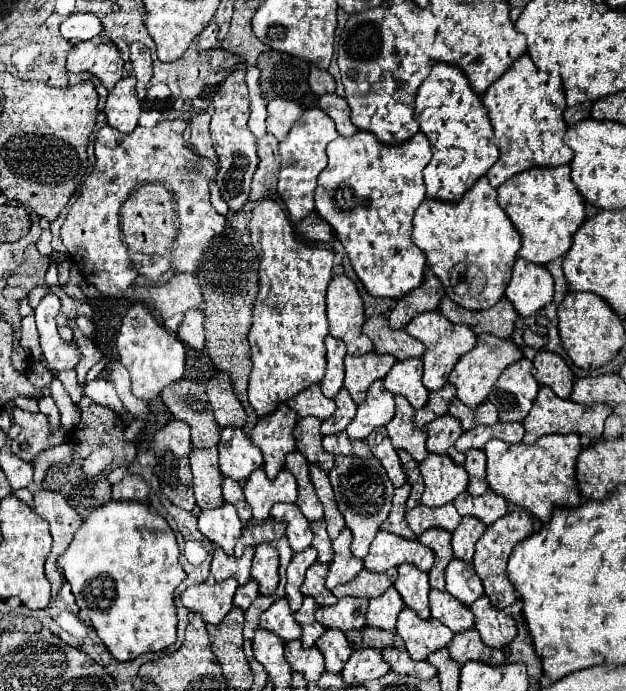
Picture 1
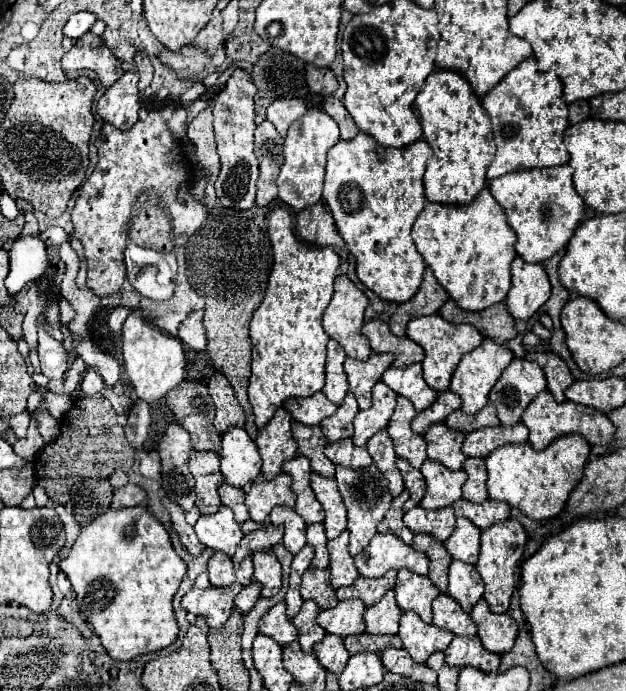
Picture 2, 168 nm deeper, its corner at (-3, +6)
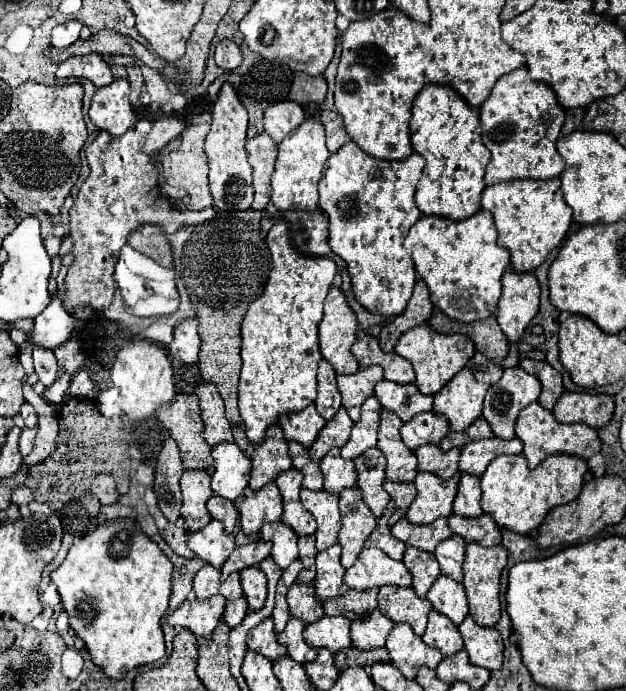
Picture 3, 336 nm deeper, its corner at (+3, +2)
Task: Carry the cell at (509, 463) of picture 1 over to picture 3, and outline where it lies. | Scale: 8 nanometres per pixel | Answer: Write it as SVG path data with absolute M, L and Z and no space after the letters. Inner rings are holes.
M524 454L496 456L486 472L480 476L482 500L480 506L486 514L492 514L498 526L516 534L532 534L544 522L546 514L560 504L568 504L578 498L584 484L588 464L584 458L572 454L552 454L540 462L534 470L528 468Z

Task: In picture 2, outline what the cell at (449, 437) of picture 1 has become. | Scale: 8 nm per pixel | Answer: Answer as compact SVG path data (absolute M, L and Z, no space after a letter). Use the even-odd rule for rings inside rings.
M432 424L426 432L428 444L428 458L444 464L450 470L460 470L466 456L462 454L460 446L464 442L462 432L452 432L446 424Z

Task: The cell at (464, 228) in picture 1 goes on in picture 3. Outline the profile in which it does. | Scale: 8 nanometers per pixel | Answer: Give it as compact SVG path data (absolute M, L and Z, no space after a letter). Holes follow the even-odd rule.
M478 210L464 220L422 216L410 228L404 246L410 250L416 272L426 282L434 306L460 322L474 322L494 314L502 292L500 280L508 268L508 250L496 242L496 228L490 212Z

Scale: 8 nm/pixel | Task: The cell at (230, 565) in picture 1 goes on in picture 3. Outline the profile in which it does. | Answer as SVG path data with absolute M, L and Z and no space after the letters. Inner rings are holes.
M204 564L200 568L200 572L194 576L196 598L206 600L206 598L212 598L212 596L220 594L220 586L222 586L220 576L222 574L220 574L218 568L214 568L212 564Z

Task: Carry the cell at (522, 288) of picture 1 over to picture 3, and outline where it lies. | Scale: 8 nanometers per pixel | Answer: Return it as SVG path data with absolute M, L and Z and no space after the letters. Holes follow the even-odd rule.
M506 270L498 302L498 324L510 342L516 342L538 312L540 286L534 274Z

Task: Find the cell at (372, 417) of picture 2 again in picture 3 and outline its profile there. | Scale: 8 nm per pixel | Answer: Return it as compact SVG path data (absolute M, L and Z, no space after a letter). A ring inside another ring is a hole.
M370 396L362 404L362 416L354 424L348 442L342 446L342 458L354 460L370 446L376 446L376 432L380 426L380 410L382 410L382 406L376 396Z

